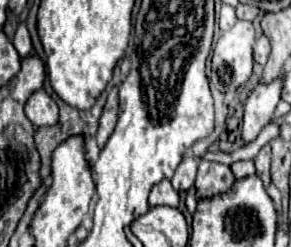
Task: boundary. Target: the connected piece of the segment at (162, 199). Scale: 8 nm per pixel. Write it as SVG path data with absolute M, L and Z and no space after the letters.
M162 180L160 184L156 184L150 192L150 198L148 198L148 206L154 208L154 206L172 206L176 208L178 206L178 192L172 188L170 180Z

